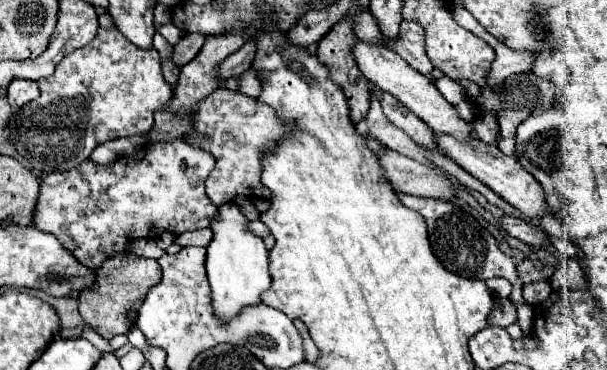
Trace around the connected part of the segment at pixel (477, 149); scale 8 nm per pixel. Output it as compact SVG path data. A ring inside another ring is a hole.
M435 133L435 141L439 143L439 149L441 149L441 153L445 157L451 157L457 165L461 165L475 179L485 183L489 189L493 189L497 195L501 195L509 205L519 209L529 219L537 221L545 213L553 213L549 209L547 201L545 201L543 187L537 183L537 179L533 175L529 175L529 171L525 171L521 167L521 163L515 157L507 157L495 145L487 145L487 143L479 141L479 139L471 139L467 143L459 143L455 137L449 137L449 135L443 135L443 133Z

